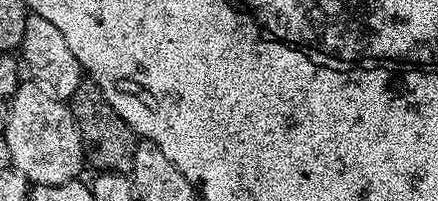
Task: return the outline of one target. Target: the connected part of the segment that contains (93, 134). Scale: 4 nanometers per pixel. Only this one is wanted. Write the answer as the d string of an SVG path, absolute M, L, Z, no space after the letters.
M81 80L74 96L68 99L67 104L78 124L78 132L82 136L85 163L89 167L93 166L93 171L96 172L131 175L138 136L126 124L126 120L122 120L122 116L114 112L102 88L98 88L98 84L90 80Z

